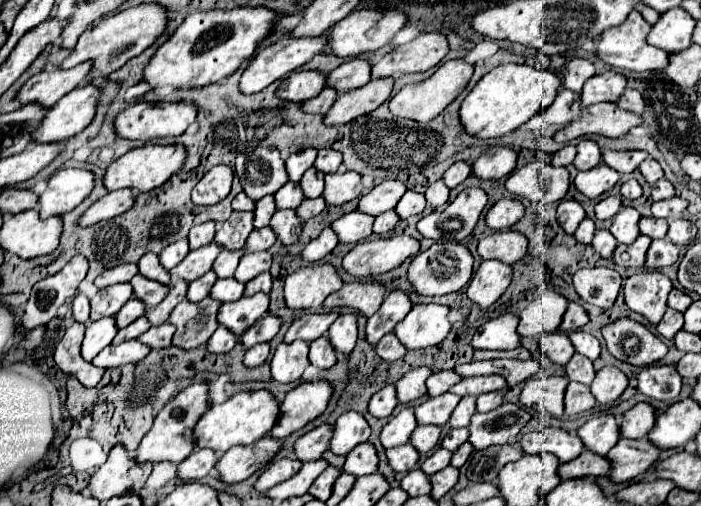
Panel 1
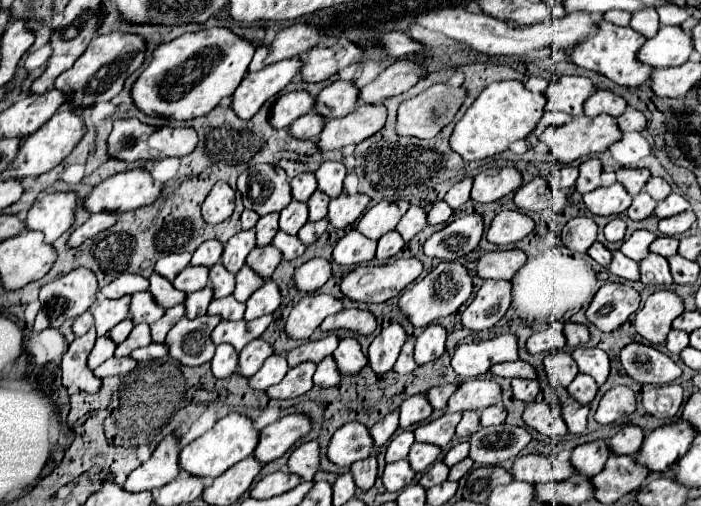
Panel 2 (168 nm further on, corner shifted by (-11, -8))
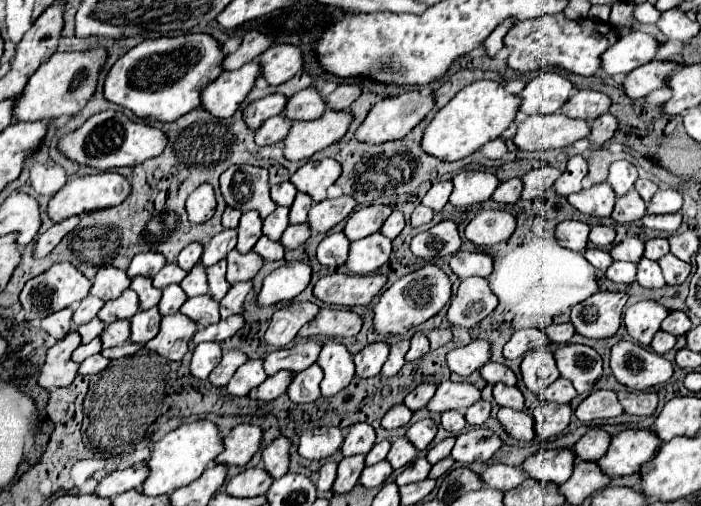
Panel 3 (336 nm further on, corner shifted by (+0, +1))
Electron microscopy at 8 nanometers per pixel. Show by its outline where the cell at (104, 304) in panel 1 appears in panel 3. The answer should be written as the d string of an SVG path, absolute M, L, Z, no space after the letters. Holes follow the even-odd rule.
M88 295L88 297L86 297L84 301L80 301L80 305L76 307L72 321L74 321L76 325L84 325L84 323L92 321L92 319L98 315L98 311L102 309L102 305L104 305L104 303L102 303L98 297Z

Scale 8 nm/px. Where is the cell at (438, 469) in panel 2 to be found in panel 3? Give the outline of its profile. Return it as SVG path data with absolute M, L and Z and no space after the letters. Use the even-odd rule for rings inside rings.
M418 457L416 461L412 461L408 467L404 467L404 471L396 477L396 485L402 487L402 485L408 485L408 483L418 483L418 481L424 481L430 473L430 463L424 459L424 457Z

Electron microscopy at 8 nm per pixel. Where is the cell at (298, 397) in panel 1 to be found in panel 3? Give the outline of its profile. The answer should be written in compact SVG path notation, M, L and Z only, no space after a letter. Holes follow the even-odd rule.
M238 425L224 439L224 451L214 459L218 465L246 465L260 449L262 429L256 425Z

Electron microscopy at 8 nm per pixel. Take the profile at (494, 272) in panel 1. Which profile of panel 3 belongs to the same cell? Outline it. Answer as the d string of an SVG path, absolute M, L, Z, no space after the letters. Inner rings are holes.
M484 277L464 279L450 301L448 321L458 327L474 327L486 315L490 315L498 305L498 297L490 291L490 285Z

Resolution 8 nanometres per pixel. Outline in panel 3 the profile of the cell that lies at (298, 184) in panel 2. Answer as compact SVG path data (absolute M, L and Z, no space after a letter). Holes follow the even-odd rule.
M290 181L272 185L270 197L272 197L272 201L274 201L276 205L280 205L280 207L290 207L290 205L294 203L294 197L296 197L296 187L294 187Z

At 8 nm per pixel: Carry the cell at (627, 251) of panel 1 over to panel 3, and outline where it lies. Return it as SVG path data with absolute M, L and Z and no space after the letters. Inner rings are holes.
M646 257L638 263L638 279L636 281L646 289L658 289L658 287L666 285L660 265L656 261L648 261Z

